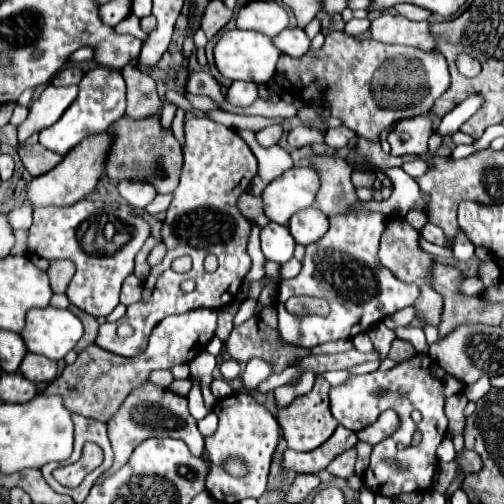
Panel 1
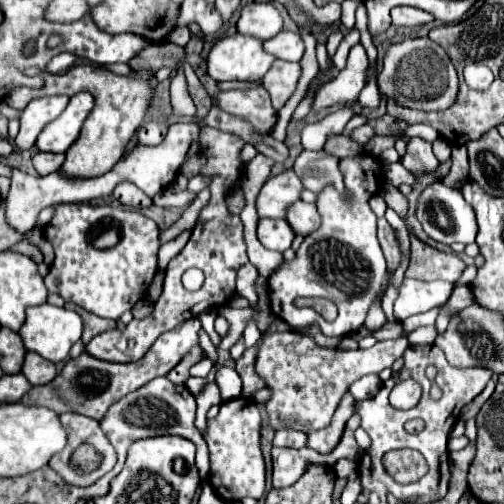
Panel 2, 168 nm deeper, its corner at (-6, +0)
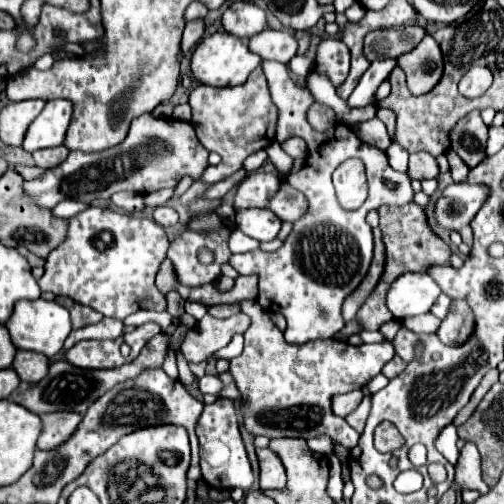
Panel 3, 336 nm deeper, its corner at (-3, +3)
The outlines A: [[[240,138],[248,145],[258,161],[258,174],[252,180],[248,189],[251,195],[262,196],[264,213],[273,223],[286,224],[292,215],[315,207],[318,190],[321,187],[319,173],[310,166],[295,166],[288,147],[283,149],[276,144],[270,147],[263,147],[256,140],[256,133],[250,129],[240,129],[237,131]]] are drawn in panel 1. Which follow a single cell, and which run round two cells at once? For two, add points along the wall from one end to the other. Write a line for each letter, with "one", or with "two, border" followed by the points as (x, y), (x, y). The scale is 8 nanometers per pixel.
A: two, border (295, 166), (287, 168), (274, 178), (262, 190), (261, 195)

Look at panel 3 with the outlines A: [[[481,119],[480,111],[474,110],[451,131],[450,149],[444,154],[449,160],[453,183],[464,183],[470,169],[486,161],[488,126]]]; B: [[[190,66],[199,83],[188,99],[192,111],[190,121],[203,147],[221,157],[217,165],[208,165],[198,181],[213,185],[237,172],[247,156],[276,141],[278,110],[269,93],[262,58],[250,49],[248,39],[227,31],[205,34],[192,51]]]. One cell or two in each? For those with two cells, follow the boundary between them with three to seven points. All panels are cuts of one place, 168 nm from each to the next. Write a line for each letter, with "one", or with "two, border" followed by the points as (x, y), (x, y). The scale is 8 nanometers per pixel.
A: two, border (450, 149), (460, 158), (470, 168)
B: two, border (261, 67), (257, 68), (245, 81), (237, 85), (215, 86), (205, 83), (199, 84)

